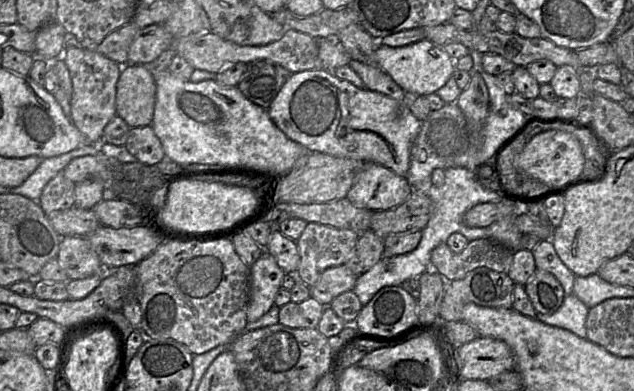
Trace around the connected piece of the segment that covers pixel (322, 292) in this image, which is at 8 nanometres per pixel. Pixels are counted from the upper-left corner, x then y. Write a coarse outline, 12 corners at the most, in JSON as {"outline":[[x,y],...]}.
{"outline":[[346,265],[328,268],[310,296],[329,306],[354,289],[357,277]]}

